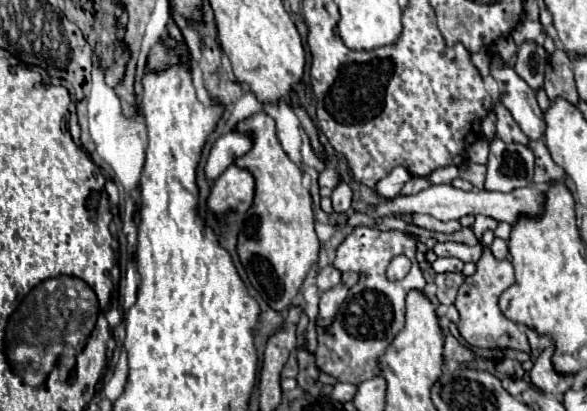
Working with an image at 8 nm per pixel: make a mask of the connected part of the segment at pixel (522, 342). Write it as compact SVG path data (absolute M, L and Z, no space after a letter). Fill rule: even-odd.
M483 248L483 254L477 262L477 272L473 276L467 276L465 284L459 288L455 308L459 310L459 334L467 340L469 346L477 348L515 348L521 352L529 352L529 340L519 330L515 322L503 316L499 310L499 294L503 294L511 284L513 278L513 264L509 260L497 260L489 248ZM503 334L509 334L511 338L501 338Z

